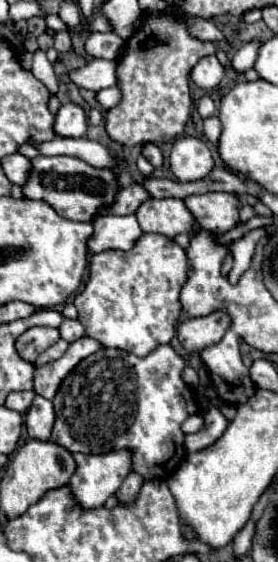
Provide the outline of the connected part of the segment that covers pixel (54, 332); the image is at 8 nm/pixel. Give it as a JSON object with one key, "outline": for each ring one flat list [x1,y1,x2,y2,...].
{"outline":[[31,327,27,333,23,333,23,337,19,337,17,341,17,353,25,359,35,363,37,355,43,353,47,347,51,347,53,343,59,341,59,329,53,327]]}

